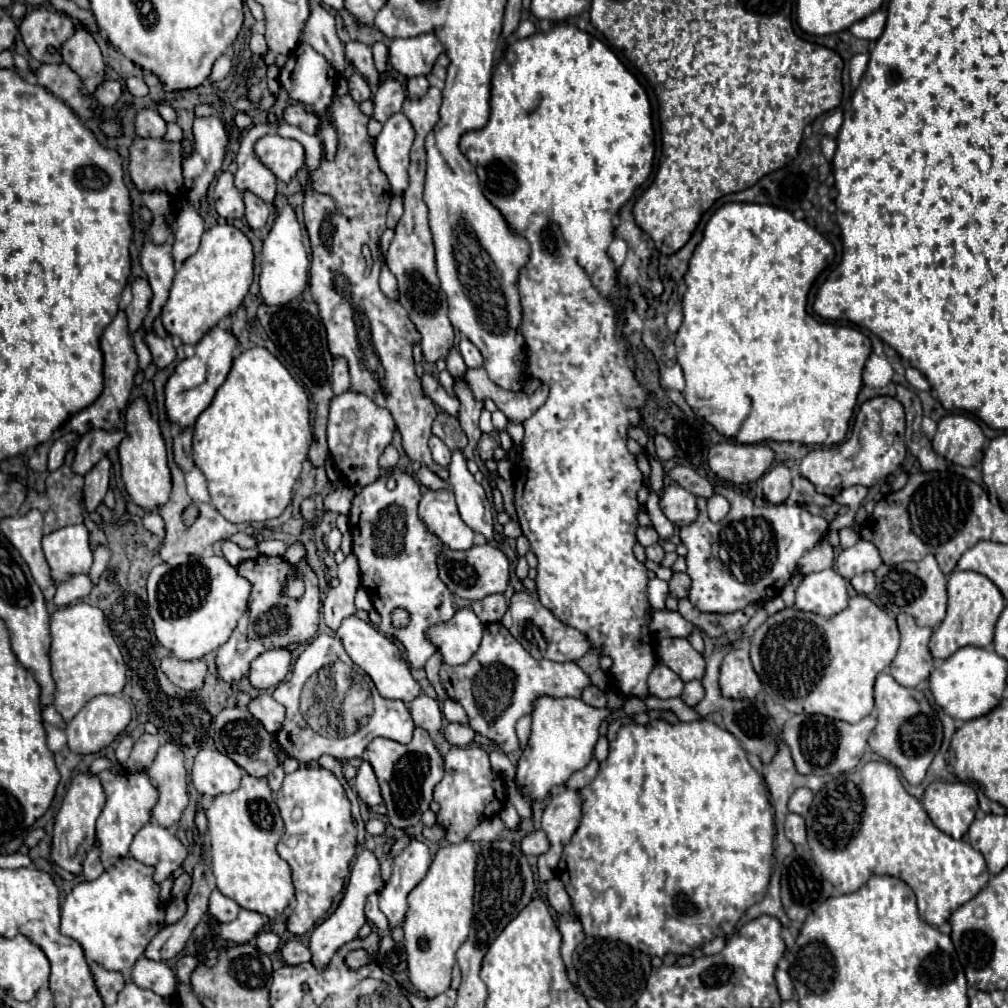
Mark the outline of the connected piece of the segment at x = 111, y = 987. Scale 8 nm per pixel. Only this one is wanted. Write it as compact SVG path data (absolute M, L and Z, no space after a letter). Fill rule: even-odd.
M88 962L90 964L90 970L94 974L94 980L96 980L96 988L104 1000L104 1004L114 1004L116 998L118 998L118 992L124 988L126 980L120 972L110 972L106 968L102 968L100 964L96 962Z

